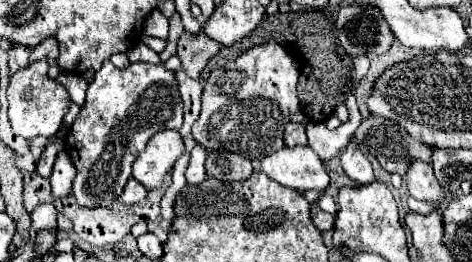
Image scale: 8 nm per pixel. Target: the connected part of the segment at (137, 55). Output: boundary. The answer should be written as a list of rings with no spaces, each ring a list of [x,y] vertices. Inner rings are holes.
[[[137,44],[135,48],[131,48],[131,50],[127,52],[127,56],[129,56],[131,62],[133,62],[133,60],[145,60],[145,62],[151,62],[151,64],[159,64],[159,62],[161,62],[159,54],[153,52],[151,48],[147,48],[145,44]]]

